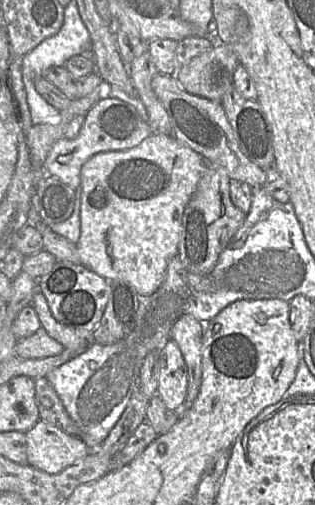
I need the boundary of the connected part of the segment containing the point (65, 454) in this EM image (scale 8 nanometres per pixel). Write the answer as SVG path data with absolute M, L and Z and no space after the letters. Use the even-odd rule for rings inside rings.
M42 419L25 432L25 436L27 464L49 474L60 473L90 452L79 437Z

